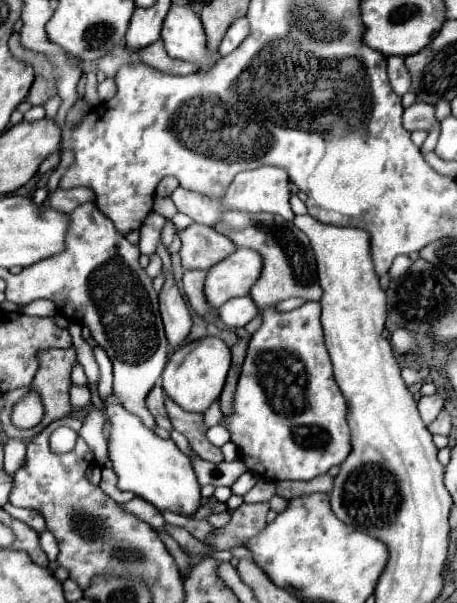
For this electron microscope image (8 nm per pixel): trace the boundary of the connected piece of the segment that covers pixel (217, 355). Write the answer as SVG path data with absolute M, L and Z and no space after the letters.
M203 337L183 345L169 357L169 363L161 377L161 387L165 395L171 401L175 401L181 409L191 413L205 413L207 407L211 407L219 399L229 367L231 367L231 351L223 343L223 339Z

